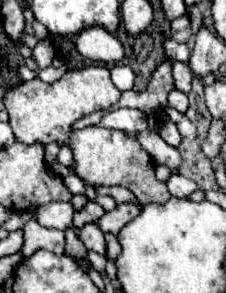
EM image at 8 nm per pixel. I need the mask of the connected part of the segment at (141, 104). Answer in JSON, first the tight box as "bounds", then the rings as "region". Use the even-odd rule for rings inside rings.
{"bounds":[113,58,173,114],"region":[[[167,58],[155,70],[155,74],[153,74],[153,78],[151,78],[145,92],[141,92],[141,94],[133,94],[133,90],[123,92],[121,100],[113,108],[137,108],[137,110],[141,110],[145,114],[151,114],[155,110],[165,108],[167,106],[167,96],[173,90],[171,68],[173,68],[173,60]]]}

